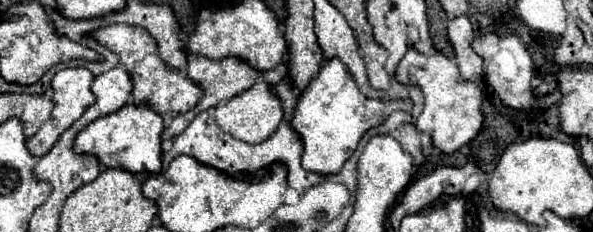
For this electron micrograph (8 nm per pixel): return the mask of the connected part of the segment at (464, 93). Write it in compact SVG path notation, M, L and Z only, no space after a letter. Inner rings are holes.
M408 50L396 68L396 80L404 86L418 86L424 94L424 110L416 120L416 128L432 138L432 144L444 154L452 154L480 133L483 94L476 82L460 82L458 66L444 54L420 54Z

